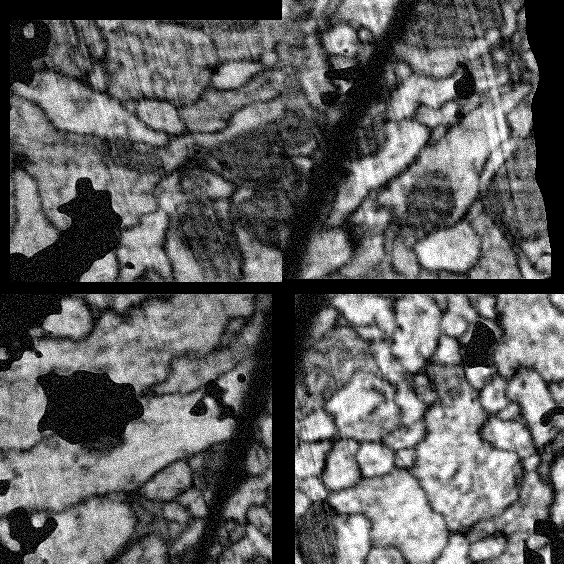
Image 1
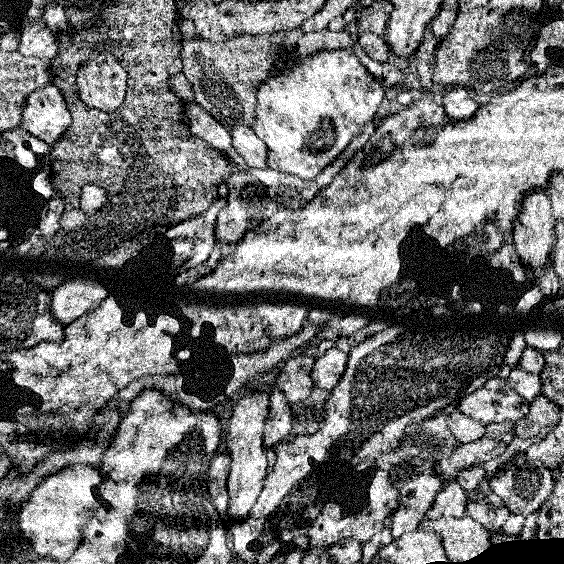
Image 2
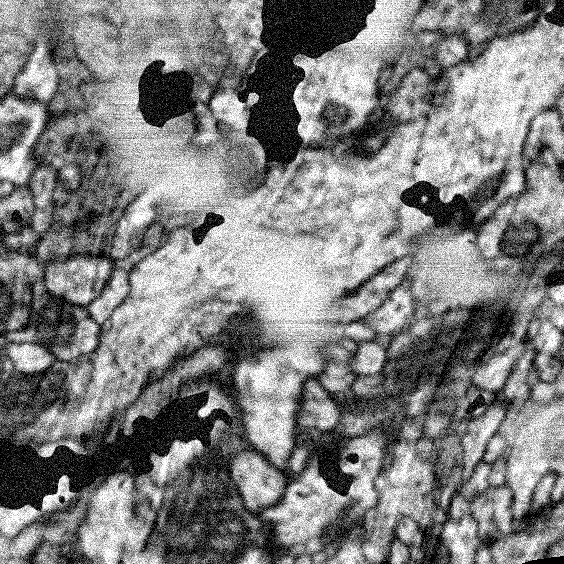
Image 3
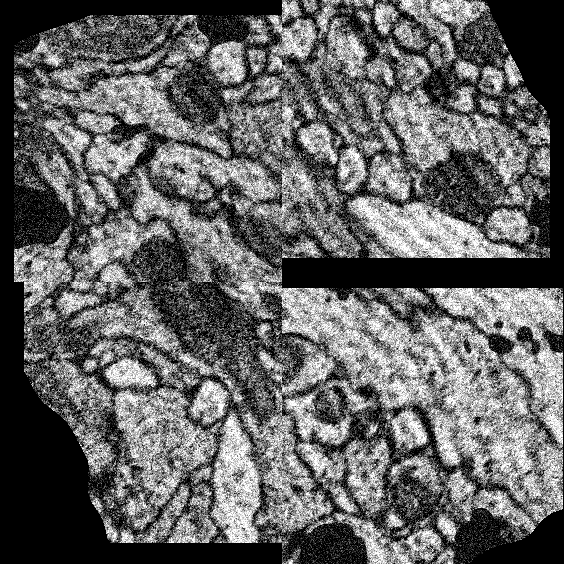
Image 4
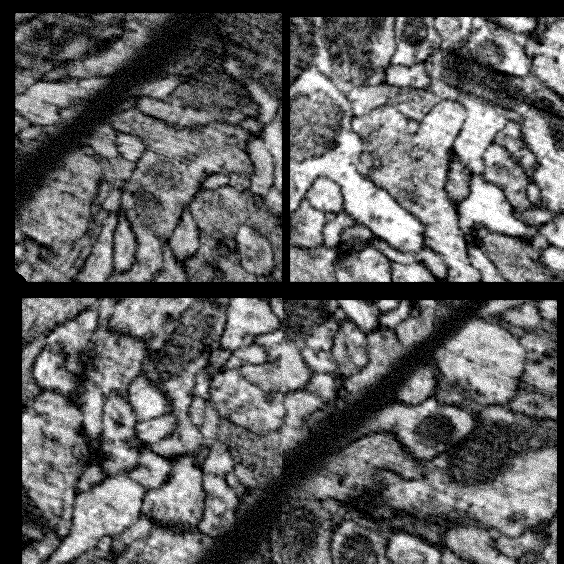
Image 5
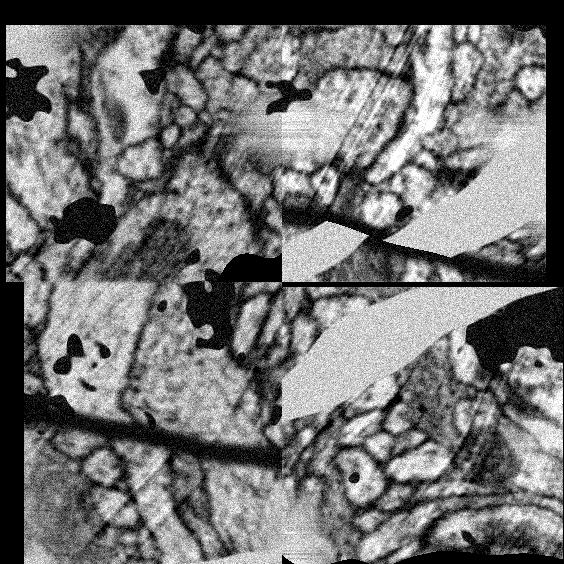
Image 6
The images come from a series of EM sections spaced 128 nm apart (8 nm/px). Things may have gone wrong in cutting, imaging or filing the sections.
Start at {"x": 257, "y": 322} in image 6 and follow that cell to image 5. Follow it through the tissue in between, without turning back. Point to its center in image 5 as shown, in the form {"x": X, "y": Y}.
{"x": 411, "y": 554}

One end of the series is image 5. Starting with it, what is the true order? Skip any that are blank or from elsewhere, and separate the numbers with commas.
5, 1, 4, 6, 3, 2

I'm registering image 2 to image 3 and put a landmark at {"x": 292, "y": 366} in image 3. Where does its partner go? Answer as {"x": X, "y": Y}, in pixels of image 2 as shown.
{"x": 281, "y": 380}

